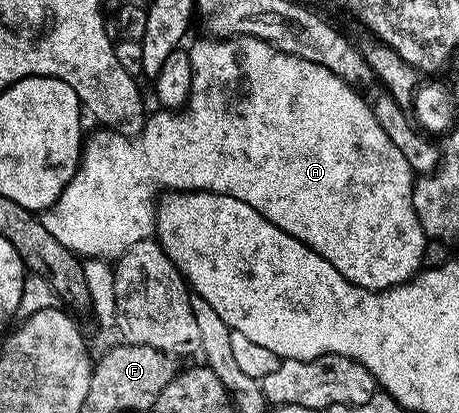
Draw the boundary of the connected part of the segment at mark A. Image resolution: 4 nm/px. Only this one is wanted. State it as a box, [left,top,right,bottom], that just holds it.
[41,37,428,289]

